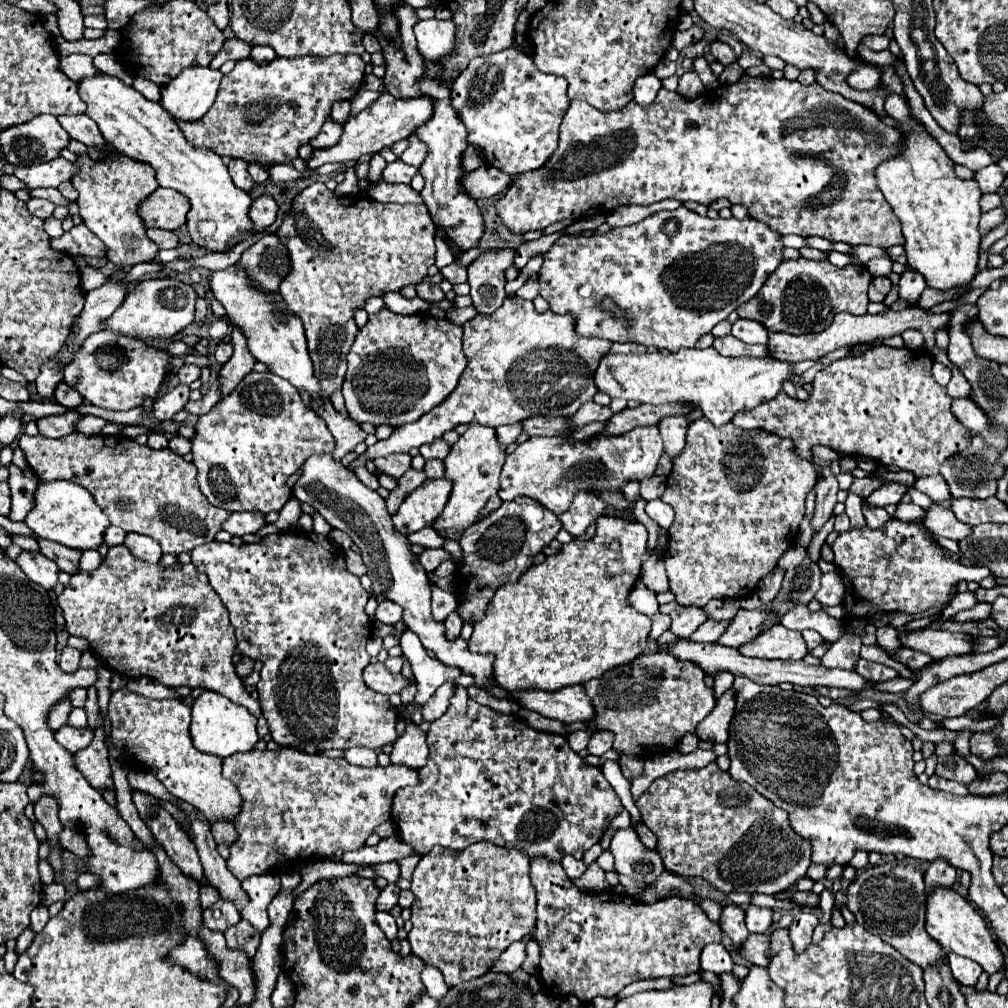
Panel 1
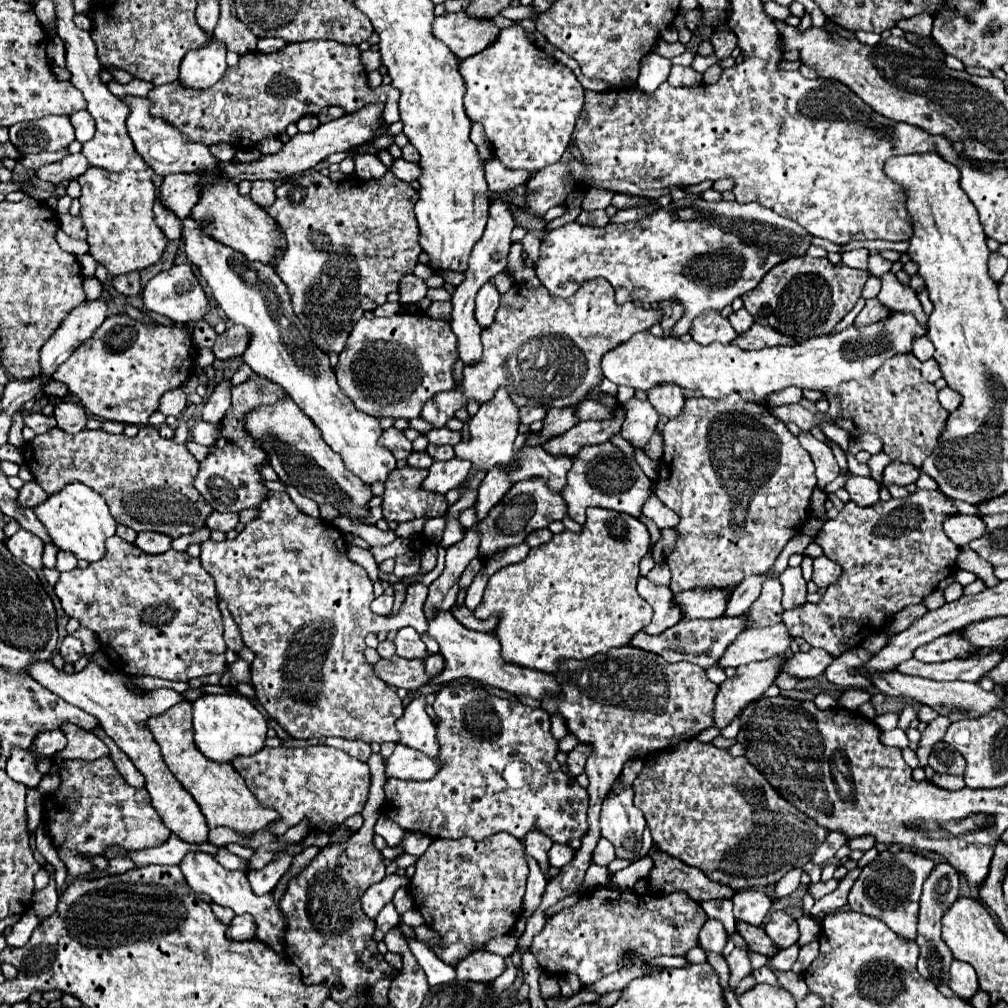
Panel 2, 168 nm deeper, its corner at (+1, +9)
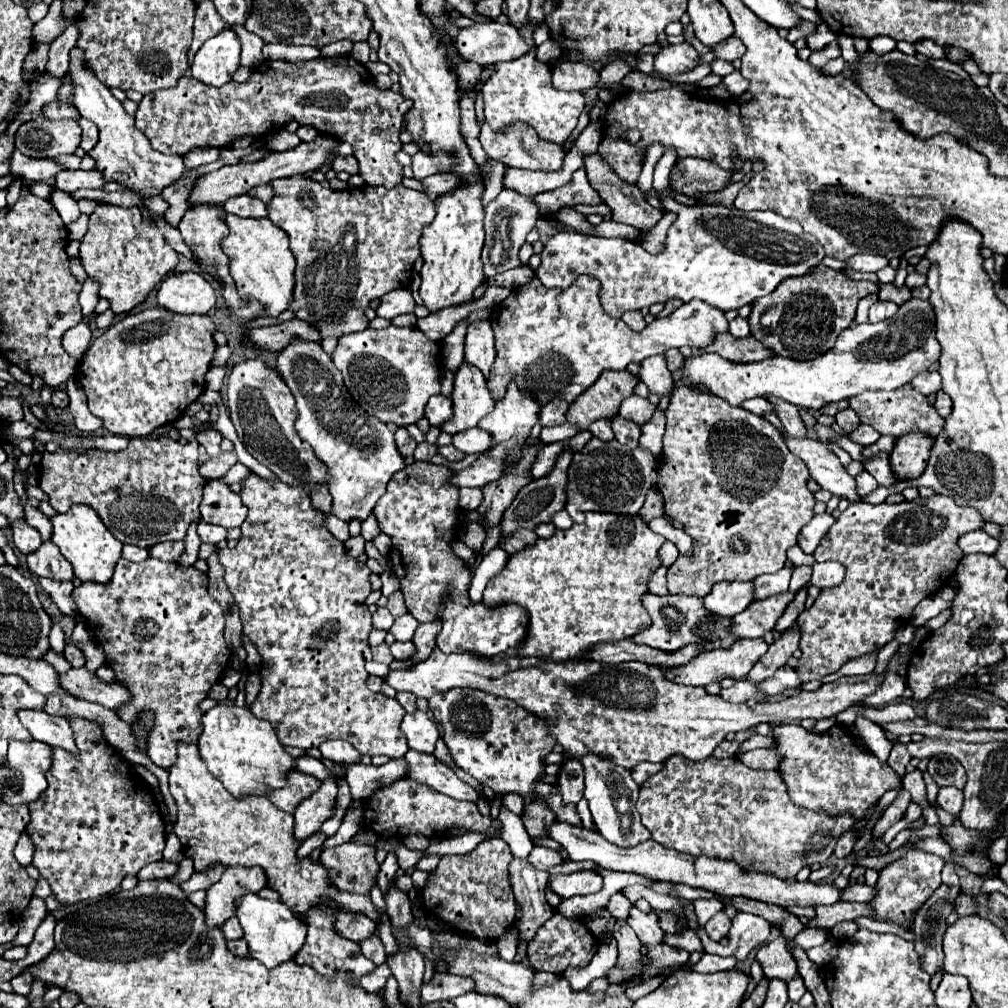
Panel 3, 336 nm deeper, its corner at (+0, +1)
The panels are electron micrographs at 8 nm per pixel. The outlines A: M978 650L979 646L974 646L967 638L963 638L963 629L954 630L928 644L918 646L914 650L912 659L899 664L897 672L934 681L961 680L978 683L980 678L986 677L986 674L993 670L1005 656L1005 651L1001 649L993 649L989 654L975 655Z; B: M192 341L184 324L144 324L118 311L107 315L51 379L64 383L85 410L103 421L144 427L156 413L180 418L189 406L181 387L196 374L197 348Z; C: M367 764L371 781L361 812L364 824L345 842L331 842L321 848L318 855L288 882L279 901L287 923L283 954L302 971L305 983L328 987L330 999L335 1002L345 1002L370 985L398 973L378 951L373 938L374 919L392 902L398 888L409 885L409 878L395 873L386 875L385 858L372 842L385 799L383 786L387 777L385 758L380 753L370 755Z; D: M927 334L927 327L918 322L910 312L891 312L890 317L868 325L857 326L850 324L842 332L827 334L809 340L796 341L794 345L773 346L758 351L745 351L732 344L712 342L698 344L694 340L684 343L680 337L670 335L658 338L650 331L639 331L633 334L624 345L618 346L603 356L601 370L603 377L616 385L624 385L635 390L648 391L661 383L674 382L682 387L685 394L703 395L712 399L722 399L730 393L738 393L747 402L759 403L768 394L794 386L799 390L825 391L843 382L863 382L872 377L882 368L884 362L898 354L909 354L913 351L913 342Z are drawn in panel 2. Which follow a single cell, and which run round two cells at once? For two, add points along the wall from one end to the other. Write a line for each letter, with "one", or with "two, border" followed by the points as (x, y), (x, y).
A: two, border (974, 655), (965, 659), (955, 658), (941, 662), (924, 662), (913, 658)
B: two, border (181, 388), (174, 388), (165, 392), (160, 399), (157, 412)
C: two, border (387, 875), (372, 883), (359, 898), (361, 910), (373, 920)
D: one

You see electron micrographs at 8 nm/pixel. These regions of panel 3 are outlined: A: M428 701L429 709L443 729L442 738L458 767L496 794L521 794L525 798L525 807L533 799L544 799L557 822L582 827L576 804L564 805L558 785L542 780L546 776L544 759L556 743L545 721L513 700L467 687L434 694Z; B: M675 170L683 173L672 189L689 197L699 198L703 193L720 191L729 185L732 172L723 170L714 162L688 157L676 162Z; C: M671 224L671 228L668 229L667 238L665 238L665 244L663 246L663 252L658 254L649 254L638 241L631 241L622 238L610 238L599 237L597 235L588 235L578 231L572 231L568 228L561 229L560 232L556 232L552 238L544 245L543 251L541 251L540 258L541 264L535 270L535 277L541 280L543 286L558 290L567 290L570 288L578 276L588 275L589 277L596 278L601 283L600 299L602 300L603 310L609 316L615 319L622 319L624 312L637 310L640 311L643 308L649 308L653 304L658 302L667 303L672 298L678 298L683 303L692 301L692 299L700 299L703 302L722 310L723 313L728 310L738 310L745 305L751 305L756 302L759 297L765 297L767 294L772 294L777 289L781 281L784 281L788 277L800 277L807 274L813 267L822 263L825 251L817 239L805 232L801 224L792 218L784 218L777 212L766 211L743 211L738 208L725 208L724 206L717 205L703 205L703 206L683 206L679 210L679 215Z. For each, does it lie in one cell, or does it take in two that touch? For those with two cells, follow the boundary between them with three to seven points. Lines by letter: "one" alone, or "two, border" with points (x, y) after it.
A: one
B: one
C: one

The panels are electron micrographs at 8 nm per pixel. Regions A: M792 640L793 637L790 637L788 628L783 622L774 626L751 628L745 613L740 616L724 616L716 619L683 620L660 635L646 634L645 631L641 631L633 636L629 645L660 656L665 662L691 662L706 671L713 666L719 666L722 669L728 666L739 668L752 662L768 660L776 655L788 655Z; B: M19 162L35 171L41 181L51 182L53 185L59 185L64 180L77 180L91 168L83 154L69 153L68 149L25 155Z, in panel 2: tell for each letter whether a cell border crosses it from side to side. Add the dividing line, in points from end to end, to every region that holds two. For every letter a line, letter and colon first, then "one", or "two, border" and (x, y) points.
A: two, border (748, 627), (743, 629), (725, 648), (716, 663), (717, 665)
B: two, border (68, 153), (52, 163), (42, 165), (35, 171)

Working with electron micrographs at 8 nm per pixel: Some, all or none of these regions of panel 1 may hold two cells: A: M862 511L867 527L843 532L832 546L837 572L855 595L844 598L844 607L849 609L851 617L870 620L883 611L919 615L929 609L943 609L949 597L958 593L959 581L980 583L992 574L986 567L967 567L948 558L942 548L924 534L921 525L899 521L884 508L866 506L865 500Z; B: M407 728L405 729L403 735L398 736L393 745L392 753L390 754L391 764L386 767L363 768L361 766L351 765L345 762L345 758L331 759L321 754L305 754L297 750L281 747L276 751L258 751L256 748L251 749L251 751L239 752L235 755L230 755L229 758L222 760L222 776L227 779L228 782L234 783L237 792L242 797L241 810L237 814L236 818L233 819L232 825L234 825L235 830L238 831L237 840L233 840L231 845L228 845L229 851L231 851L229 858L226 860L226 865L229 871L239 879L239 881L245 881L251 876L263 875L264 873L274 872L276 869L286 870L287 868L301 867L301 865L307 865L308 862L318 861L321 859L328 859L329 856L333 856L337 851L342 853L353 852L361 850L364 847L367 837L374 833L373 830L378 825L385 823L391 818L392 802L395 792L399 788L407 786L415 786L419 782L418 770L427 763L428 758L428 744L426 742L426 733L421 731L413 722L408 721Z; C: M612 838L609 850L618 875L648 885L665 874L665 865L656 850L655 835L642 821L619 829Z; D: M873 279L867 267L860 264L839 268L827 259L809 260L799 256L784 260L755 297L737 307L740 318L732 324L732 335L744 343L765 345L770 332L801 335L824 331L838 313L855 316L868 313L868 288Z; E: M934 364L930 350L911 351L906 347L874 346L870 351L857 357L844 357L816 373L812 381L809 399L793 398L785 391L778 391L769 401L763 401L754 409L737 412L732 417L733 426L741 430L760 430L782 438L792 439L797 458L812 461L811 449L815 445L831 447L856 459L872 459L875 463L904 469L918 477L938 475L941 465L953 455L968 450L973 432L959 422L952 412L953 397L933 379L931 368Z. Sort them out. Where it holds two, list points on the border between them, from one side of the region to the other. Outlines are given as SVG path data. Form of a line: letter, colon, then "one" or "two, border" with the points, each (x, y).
A: two, border (892, 516), (879, 529), (867, 527)
B: two, border (391, 764), (409, 766), (417, 770)
C: two, border (633, 826), (632, 828), (637, 837), (649, 848), (655, 850)
D: two, border (740, 318), (757, 320), (770, 331)
E: one

